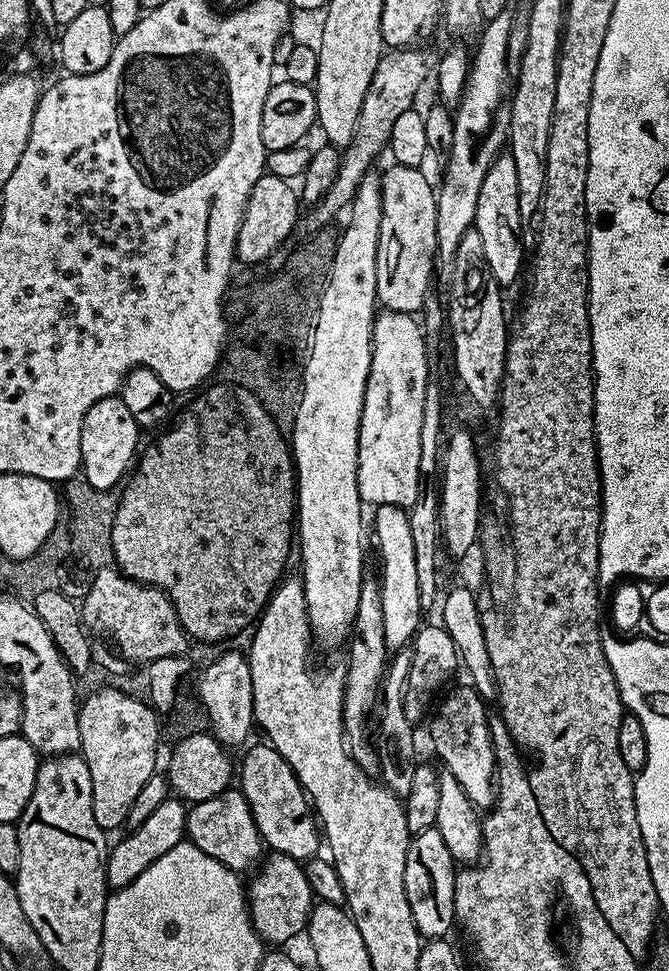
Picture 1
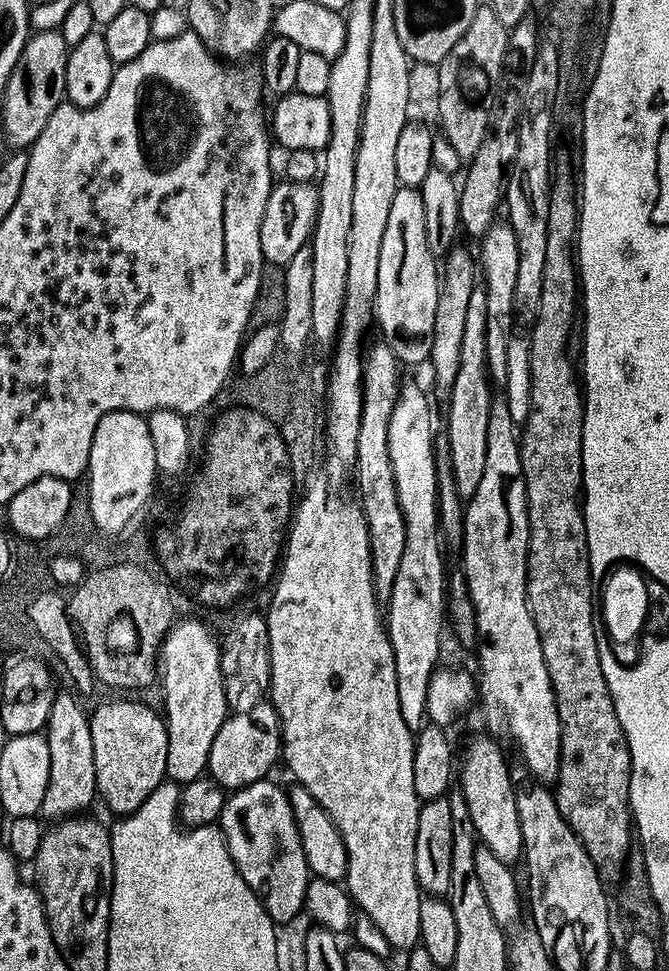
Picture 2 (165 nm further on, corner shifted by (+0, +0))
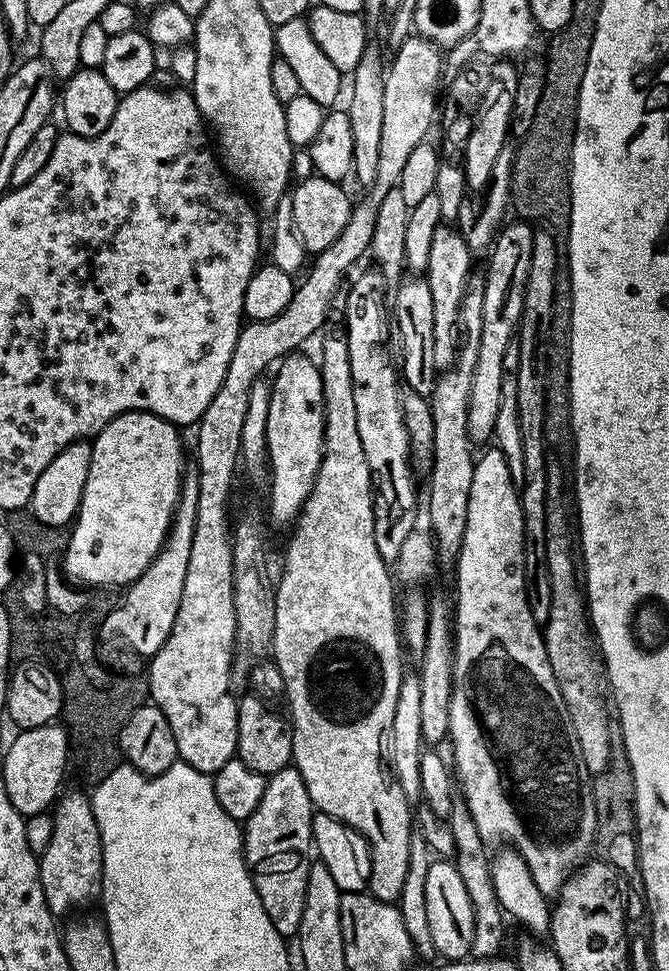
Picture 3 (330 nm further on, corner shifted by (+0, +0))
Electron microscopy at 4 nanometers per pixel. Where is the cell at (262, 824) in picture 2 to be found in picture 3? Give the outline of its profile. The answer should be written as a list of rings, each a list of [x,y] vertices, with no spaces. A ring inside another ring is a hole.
[[[289,766],[267,777],[258,808],[242,824],[244,860],[252,873],[258,898],[262,898],[266,914],[270,914],[270,922],[274,922],[274,930],[285,938],[295,937],[299,933],[302,910],[306,906],[308,852],[310,856],[314,848],[313,815],[314,805],[306,790],[306,782],[302,782],[302,774],[295,766]]]

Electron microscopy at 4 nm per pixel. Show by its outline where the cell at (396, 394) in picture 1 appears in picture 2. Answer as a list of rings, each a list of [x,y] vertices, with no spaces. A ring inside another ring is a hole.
[[[401,387],[400,397],[390,416],[388,431],[390,462],[394,470],[394,482],[398,490],[398,504],[402,506],[402,518],[406,522],[406,550],[402,550],[402,562],[398,566],[398,578],[394,578],[394,590],[386,602],[386,627],[388,641],[394,650],[394,674],[398,682],[400,713],[406,726],[413,730],[425,723],[427,688],[432,673],[438,667],[440,635],[446,632],[446,576],[444,560],[440,557],[442,533],[438,527],[436,506],[436,457],[432,452],[432,408],[428,396],[416,388]]]

